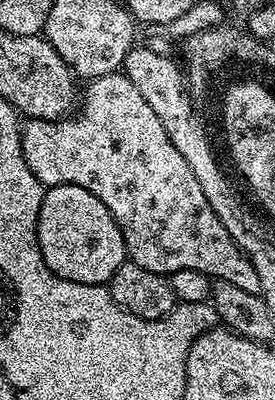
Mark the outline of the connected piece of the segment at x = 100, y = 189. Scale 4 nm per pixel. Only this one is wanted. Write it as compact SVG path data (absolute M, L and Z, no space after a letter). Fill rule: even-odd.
M117 73L93 79L85 87L88 88L85 91L83 88L82 106L75 113L55 121L29 118L23 124L20 140L30 173L34 173L45 188L82 185L82 189L94 193L94 197L110 209L114 221L118 221L128 250L127 258L142 265L142 269L165 277L182 269L194 269L213 281L238 285L238 289L258 295L258 273L254 273L252 262L240 251L230 233L226 233L226 225L214 217L214 209L210 209L202 185L198 185L194 173L190 173L190 165L186 165L182 153L174 149L174 141L166 137L166 129L162 129L162 121L158 121L154 109L150 109L142 93L134 89L134 81Z

